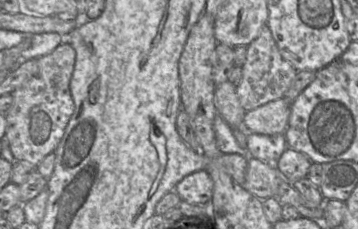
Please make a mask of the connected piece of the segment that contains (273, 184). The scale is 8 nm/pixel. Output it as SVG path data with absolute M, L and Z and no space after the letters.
M254 157L248 160L245 181L241 185L261 200L275 197L281 180L288 180L276 168L276 163L266 163Z

